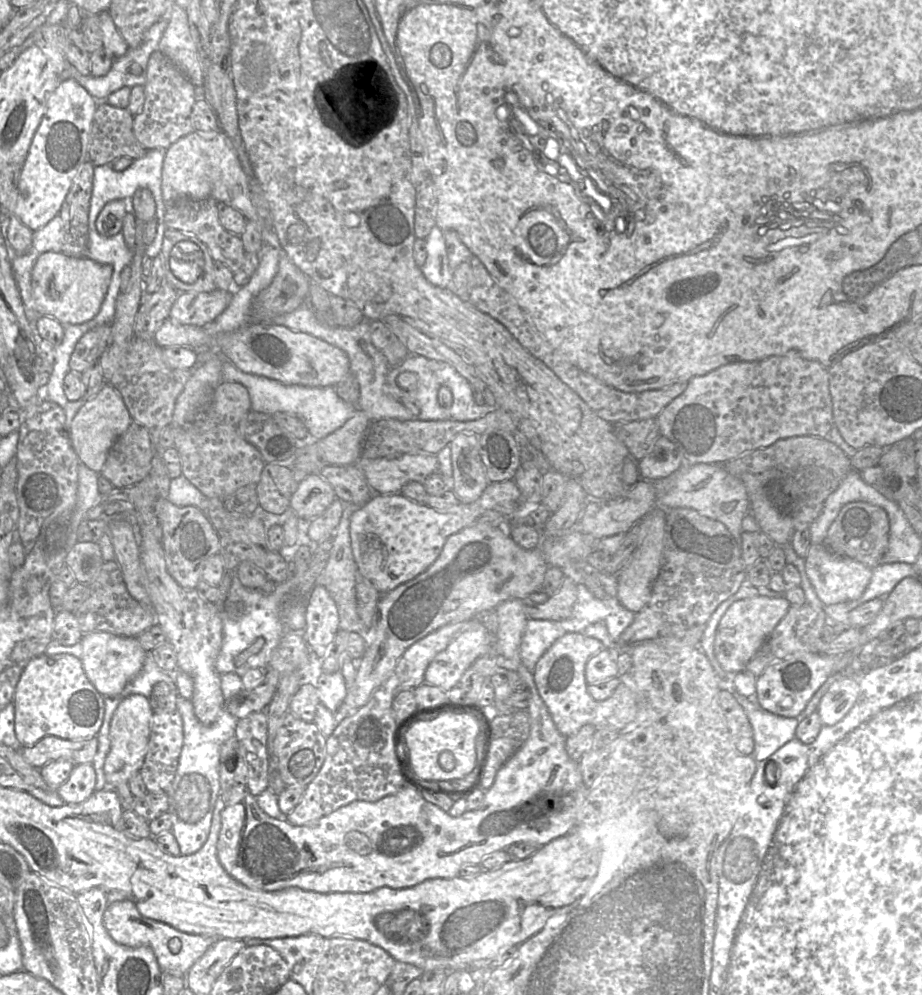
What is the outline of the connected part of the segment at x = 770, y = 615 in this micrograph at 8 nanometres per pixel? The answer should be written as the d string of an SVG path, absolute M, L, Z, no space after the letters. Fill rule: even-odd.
M755 596L737 600L725 611L717 626L714 654L729 675L745 671L747 663L762 647L777 624L786 615L790 603L785 597Z

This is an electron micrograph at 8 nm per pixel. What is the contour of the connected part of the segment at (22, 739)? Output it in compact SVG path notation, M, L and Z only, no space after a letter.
M42 654L32 659L20 676L12 704L15 735L21 747L31 747L47 736L70 740L95 737L101 728L105 712L104 697L87 678L81 660L70 654Z

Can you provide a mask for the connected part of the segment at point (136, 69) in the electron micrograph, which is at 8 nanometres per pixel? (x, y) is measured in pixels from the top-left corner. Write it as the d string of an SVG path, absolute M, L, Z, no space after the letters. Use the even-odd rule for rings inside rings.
M168 15L154 23L145 34L141 45L134 49L128 49L123 56L115 58L109 72L106 75L102 77L94 77L92 75L84 76L66 61L66 68L60 75L60 81L69 78L76 80L95 100L106 100L110 94L122 87L132 88L136 85L144 86L146 83L148 60L153 52L158 51L159 41L167 27L167 24Z

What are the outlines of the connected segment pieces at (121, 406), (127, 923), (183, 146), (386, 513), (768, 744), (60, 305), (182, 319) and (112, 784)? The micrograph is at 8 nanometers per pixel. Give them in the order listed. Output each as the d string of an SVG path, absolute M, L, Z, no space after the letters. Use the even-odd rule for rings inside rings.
M105 384L93 399L80 408L68 428L72 447L79 460L100 474L111 446L131 422L132 418L119 392L113 385Z
M130 899L110 903L103 916L103 924L118 944L128 947L148 946L157 959L163 973L186 976L188 970L218 939L209 935L182 932L169 924L143 916Z
M221 130L216 133L193 131L169 146L163 162L161 190L166 203L184 197L213 198L239 210L248 221L259 224L261 230L261 219L251 200L247 175L231 140Z
M402 492L374 494L368 502L355 510L350 520L351 548L358 574L368 579L381 594L387 594L427 570L439 557L447 539L462 528L461 517L415 502Z
M733 686L729 691L742 706L751 724L754 735L753 757L761 762L795 738L799 724L797 718L785 718L762 709L757 704L756 695L745 697Z
M45 252L37 258L31 274L34 312L52 317L63 325L87 322L100 311L112 273L110 264L75 258L62 252Z
M233 291L180 292L169 315L172 321L203 327L214 321L229 305Z
M130 695L118 705L110 723L110 749L104 762L107 787L115 789L139 773L148 750L153 714L148 698L143 695Z

